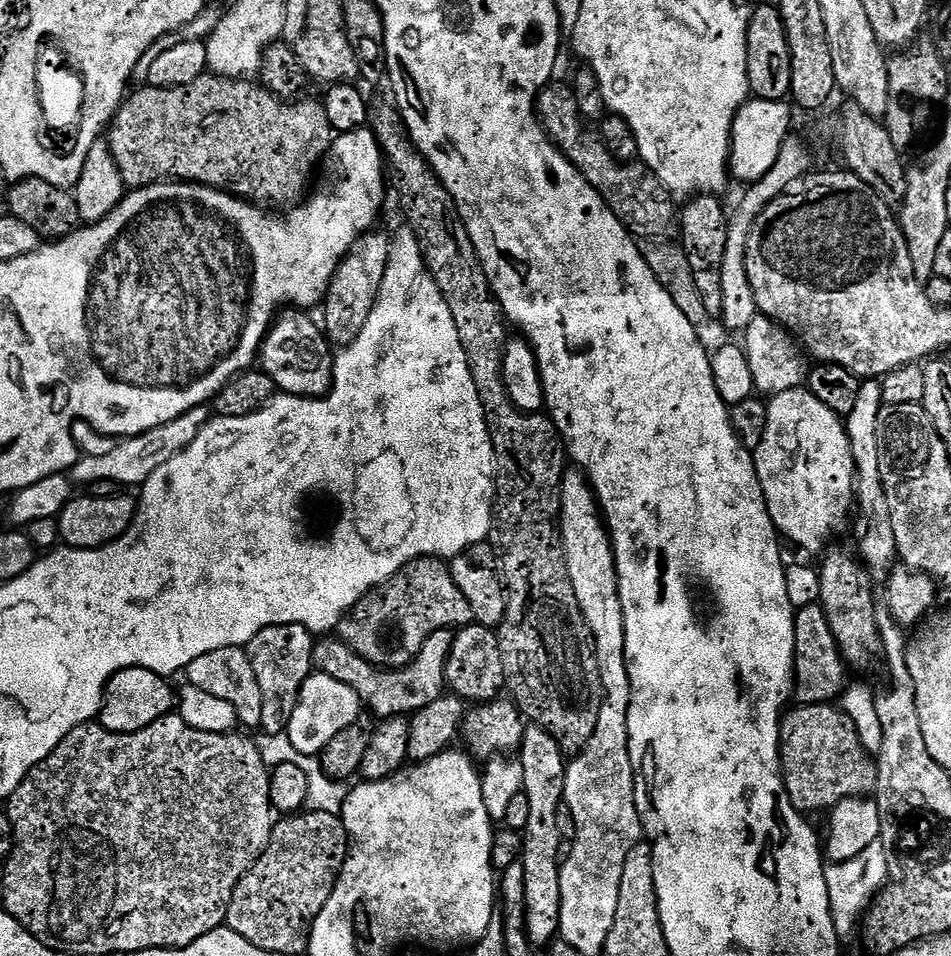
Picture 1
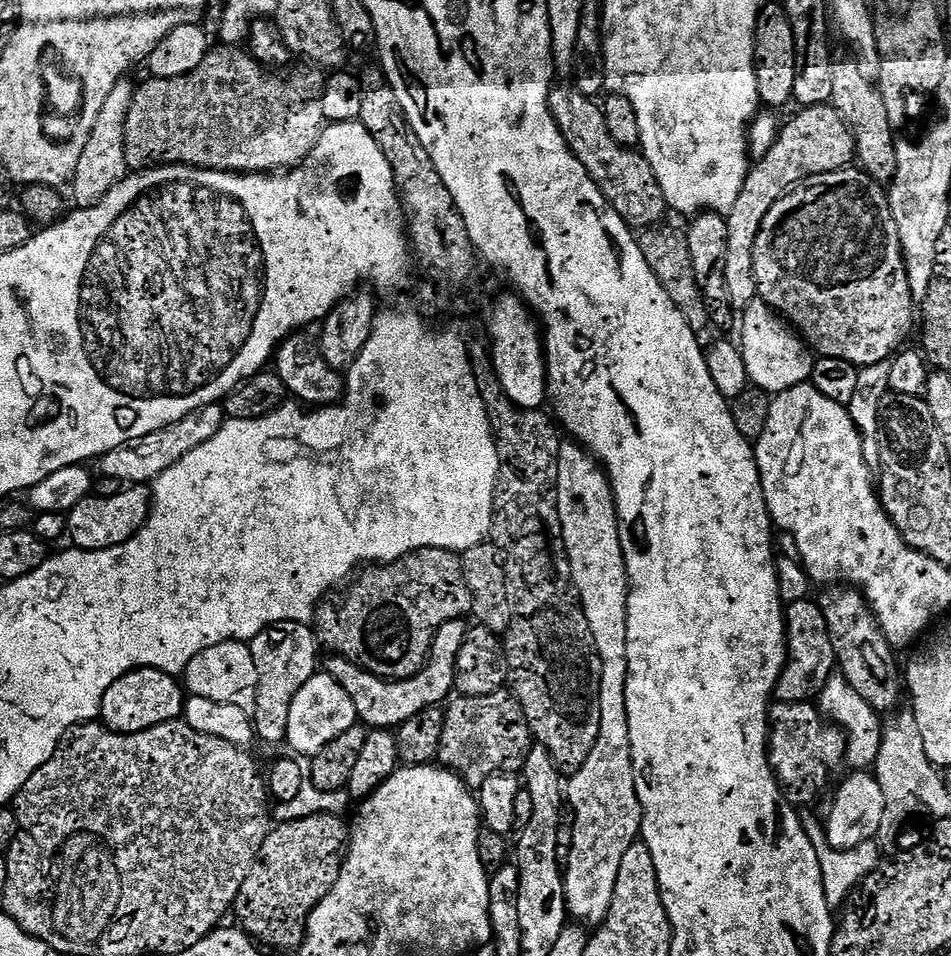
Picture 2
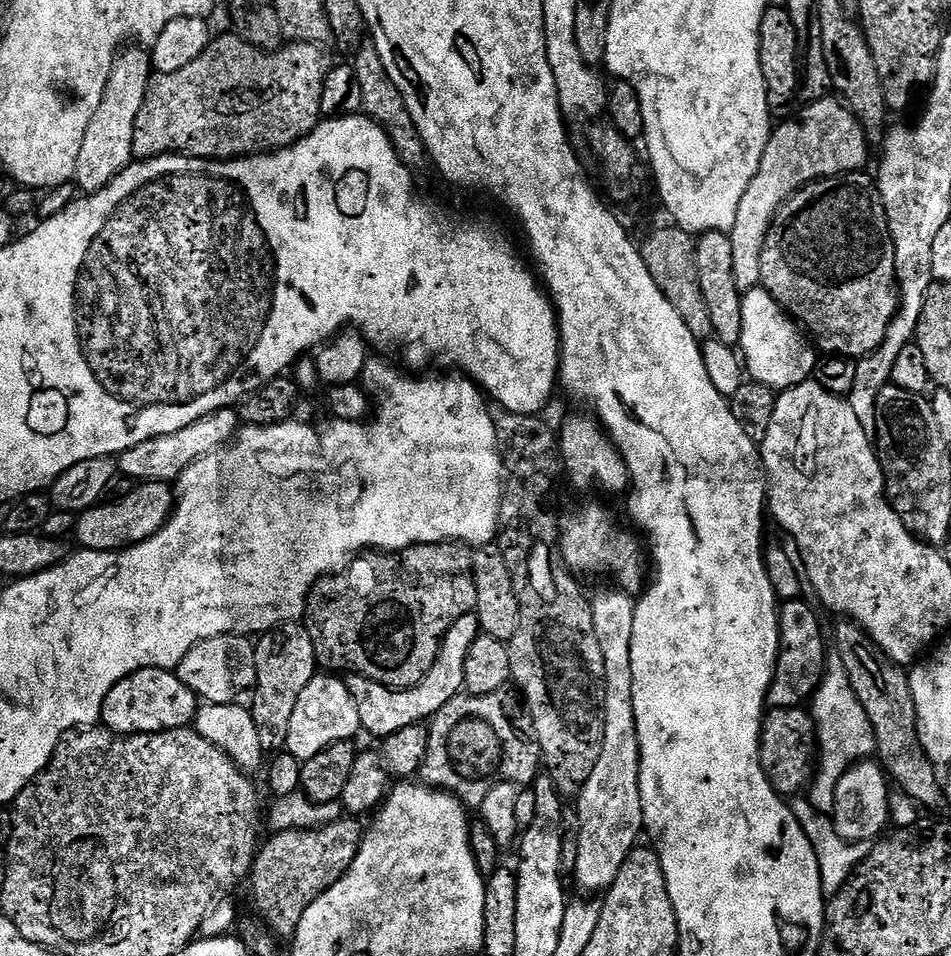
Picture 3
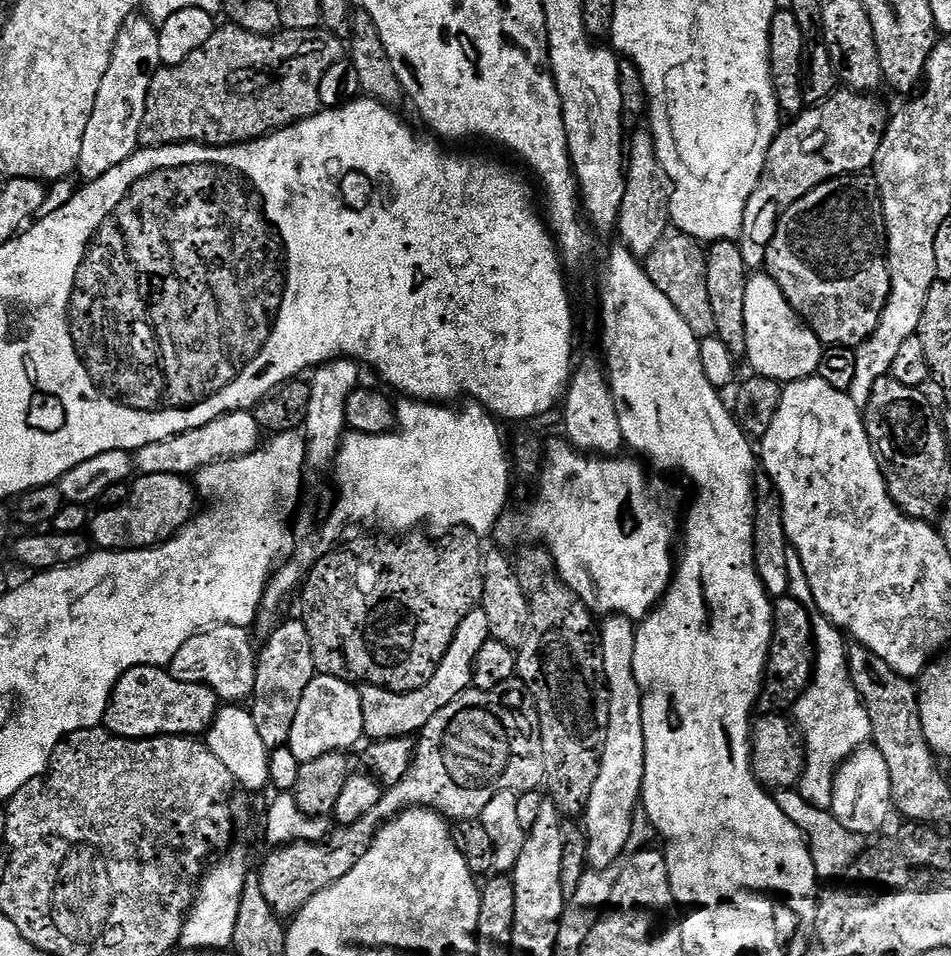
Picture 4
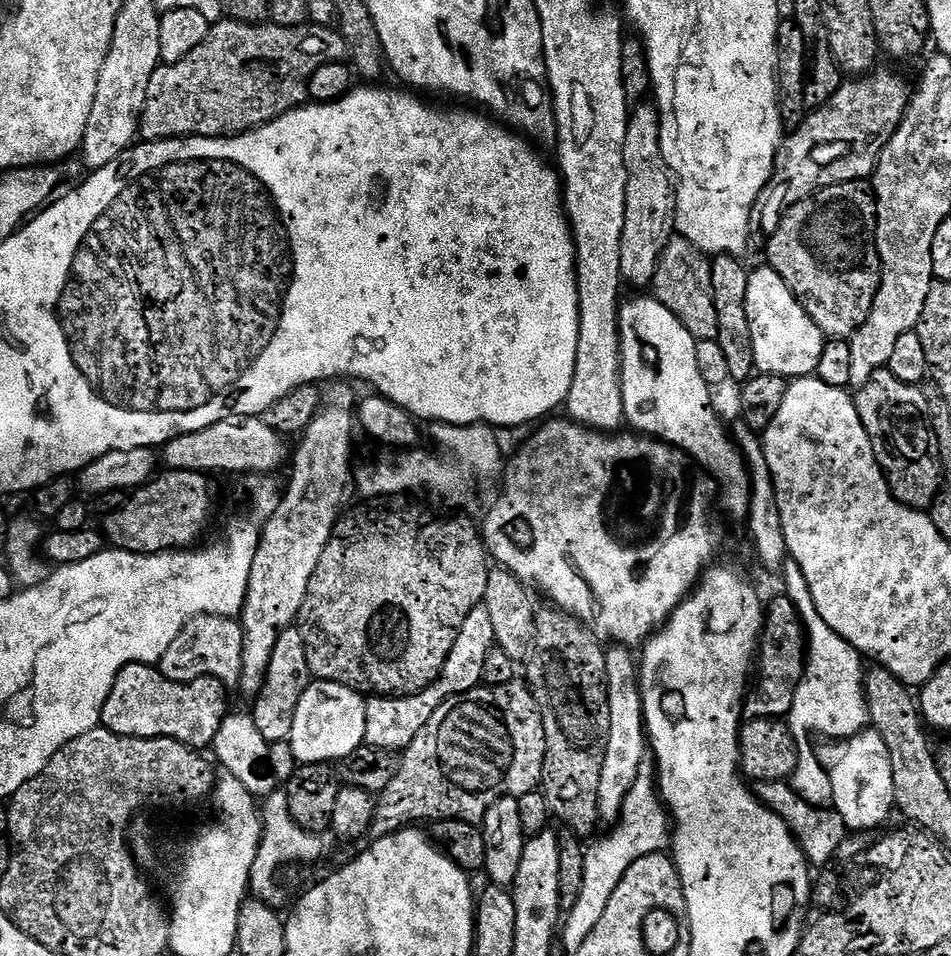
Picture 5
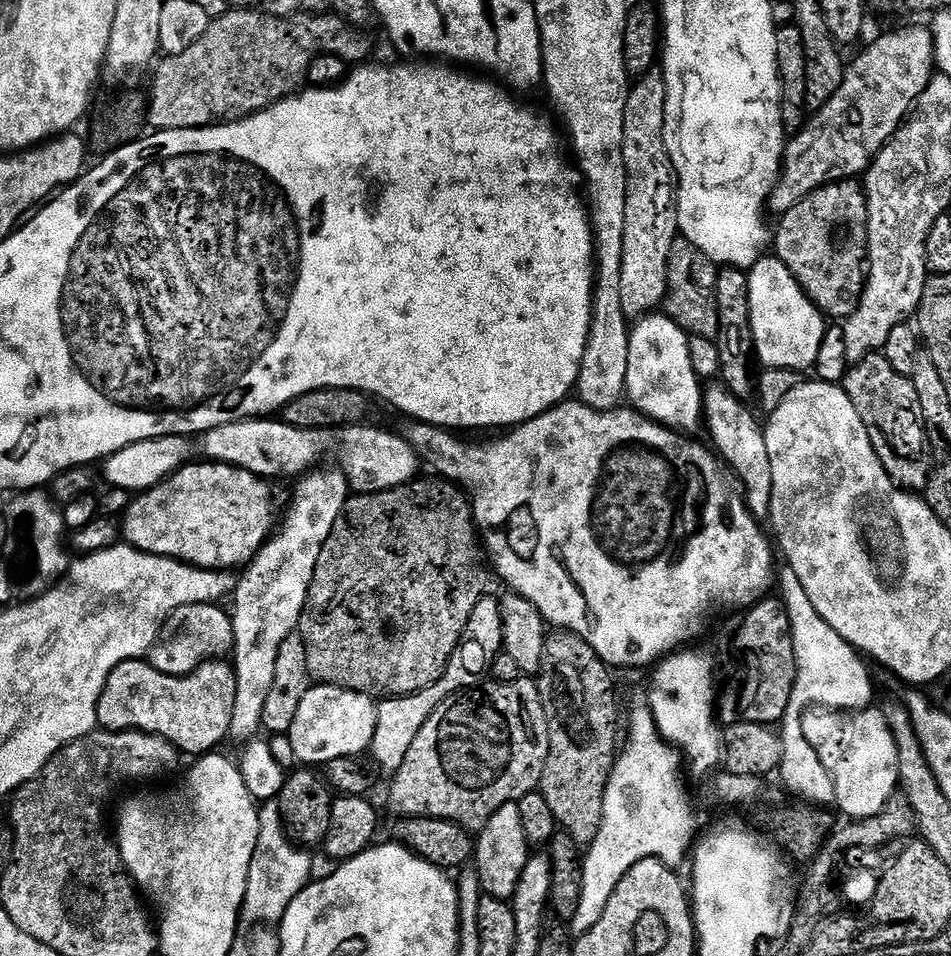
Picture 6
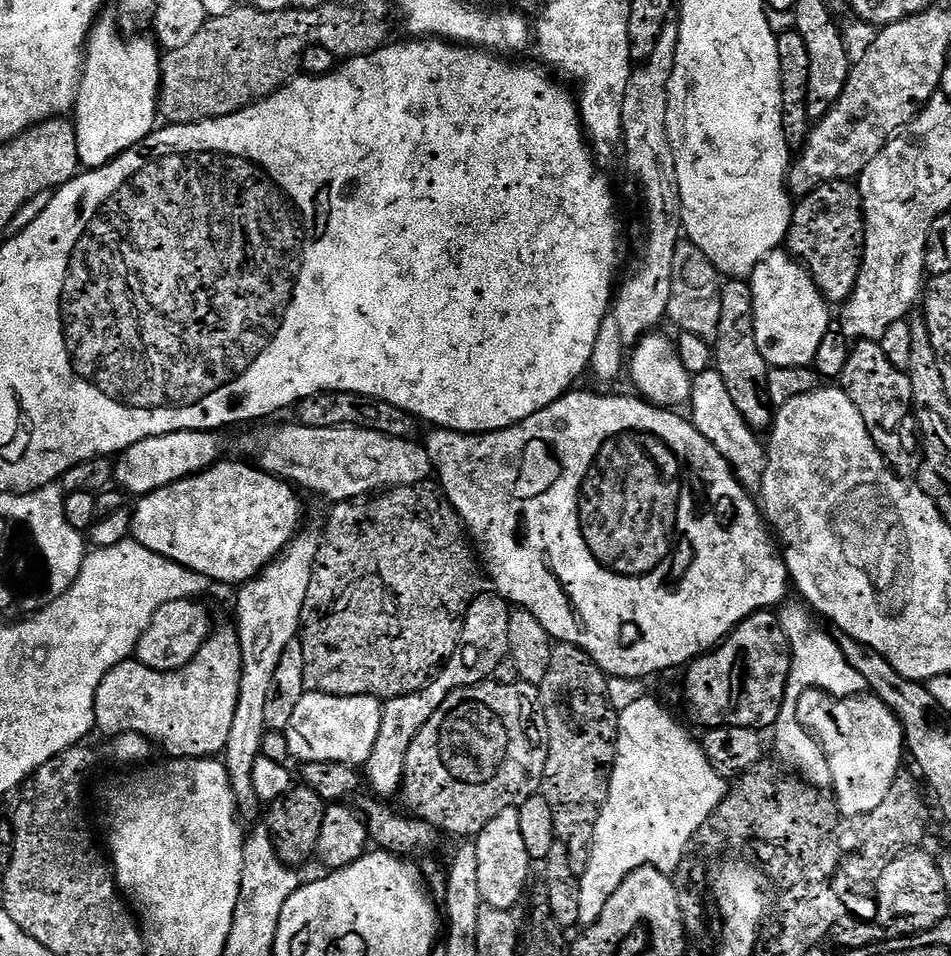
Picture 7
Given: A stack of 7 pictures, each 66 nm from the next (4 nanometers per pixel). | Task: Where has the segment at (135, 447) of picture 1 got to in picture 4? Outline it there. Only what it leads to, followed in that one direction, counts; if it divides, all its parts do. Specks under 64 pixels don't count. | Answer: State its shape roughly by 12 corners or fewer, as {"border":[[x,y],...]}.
{"border":[[251,411],[227,412],[136,449],[141,476],[188,478],[261,443]]}

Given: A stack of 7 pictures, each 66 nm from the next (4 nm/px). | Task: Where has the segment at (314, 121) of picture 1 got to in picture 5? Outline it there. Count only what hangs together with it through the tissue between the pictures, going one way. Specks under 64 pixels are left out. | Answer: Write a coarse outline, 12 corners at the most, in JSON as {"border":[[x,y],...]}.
{"border":[[217,20],[150,78],[139,139],[240,136],[348,59],[327,24]]}

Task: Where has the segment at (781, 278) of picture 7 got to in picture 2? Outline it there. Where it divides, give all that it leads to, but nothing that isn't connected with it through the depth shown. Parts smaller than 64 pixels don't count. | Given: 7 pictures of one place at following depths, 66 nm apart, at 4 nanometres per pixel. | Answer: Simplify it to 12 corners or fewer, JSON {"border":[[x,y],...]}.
{"border":[[764,300],[742,312],[749,381],[775,394],[807,383],[815,357]]}

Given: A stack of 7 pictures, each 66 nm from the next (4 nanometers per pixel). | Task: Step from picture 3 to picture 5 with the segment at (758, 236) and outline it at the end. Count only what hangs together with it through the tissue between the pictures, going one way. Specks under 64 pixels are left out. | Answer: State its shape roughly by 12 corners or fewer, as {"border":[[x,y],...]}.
{"border":[[883,66],[845,79],[783,137],[752,207],[790,206],[868,180],[909,99]]}

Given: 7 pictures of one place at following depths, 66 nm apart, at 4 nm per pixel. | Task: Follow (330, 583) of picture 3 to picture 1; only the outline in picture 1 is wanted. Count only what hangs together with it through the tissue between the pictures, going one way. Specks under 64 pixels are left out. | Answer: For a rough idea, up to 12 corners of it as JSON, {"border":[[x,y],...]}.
{"border":[[422,556],[363,596],[338,636],[405,668],[434,630],[473,623],[443,559]]}

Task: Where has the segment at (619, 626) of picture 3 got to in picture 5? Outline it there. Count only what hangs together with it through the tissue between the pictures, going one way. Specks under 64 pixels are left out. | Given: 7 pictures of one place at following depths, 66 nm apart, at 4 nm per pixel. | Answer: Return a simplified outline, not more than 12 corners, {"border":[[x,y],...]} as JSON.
{"border":[[605,651],[610,738],[600,814],[615,821],[646,752],[638,660]]}

